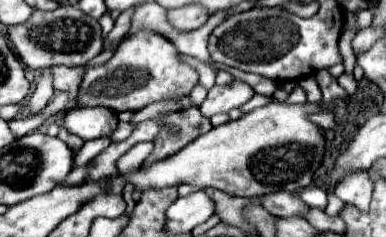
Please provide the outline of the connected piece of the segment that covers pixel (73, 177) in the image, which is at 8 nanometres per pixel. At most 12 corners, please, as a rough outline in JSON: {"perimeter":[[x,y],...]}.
{"perimeter":[[94,162],[72,170],[61,184],[82,183]]}

